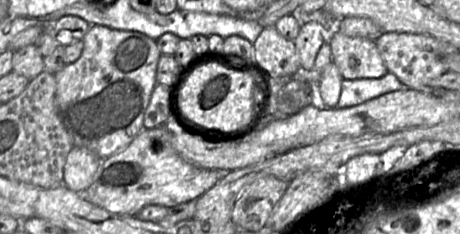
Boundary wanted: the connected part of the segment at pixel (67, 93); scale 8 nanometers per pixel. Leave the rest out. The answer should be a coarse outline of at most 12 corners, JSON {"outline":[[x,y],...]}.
{"outline":[[90,25],[54,74],[73,146],[102,160],[144,129],[161,52]]}

